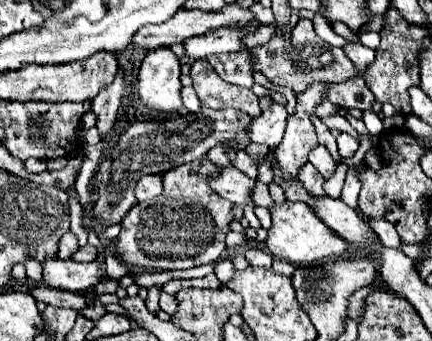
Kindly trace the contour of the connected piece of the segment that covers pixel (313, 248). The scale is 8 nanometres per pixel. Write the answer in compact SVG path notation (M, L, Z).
M284 201L282 205L274 203L270 211L272 211L272 227L268 231L266 245L268 251L278 259L284 259L292 265L314 265L328 261L330 257L338 257L350 249L350 245L340 235L332 233L332 229L326 227L306 203L292 203L292 201Z

